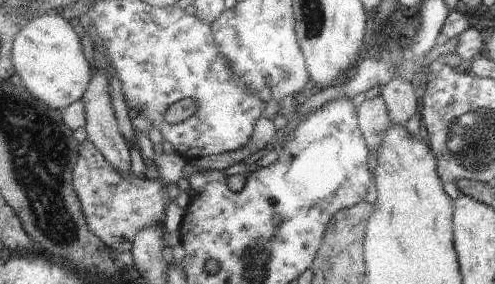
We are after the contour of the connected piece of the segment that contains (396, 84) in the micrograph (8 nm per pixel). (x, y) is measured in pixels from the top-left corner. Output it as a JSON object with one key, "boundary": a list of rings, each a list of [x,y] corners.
{"boundary":[[[396,77],[382,90],[386,99],[391,120],[398,125],[408,123],[412,117],[420,117],[420,97],[416,87],[406,77]]]}

